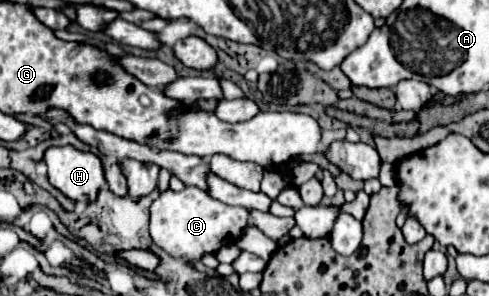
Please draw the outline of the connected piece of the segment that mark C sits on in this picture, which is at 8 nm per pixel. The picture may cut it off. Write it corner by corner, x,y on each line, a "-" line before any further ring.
186,187
180,193
166,189
150,207
150,235
152,241
172,257
198,261
204,255
216,255
224,245
234,243
248,225
248,215
250,213
244,207
218,203
198,187

